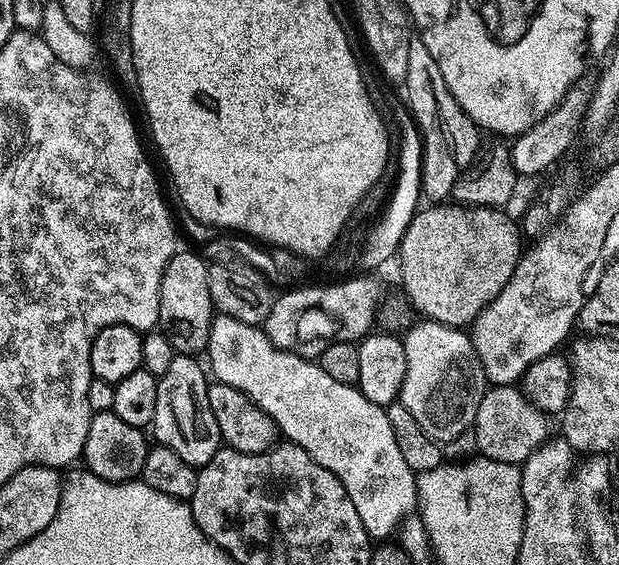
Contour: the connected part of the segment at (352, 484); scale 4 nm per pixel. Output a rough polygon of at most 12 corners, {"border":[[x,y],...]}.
{"border":[[259,326],[204,353],[344,483],[372,539],[418,503],[383,406]]}

